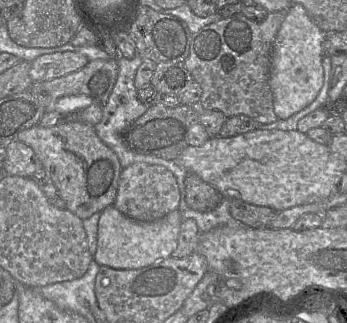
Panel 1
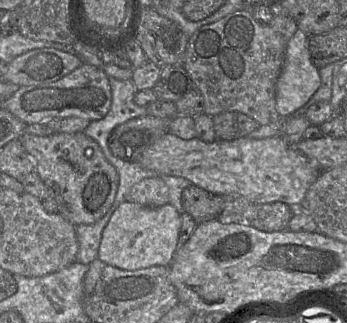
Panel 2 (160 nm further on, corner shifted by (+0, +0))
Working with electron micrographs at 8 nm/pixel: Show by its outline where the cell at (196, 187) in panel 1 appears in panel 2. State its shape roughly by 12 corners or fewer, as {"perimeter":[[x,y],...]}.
{"perimeter":[[194,184],[181,195],[183,211],[198,223],[217,220],[222,196]]}

